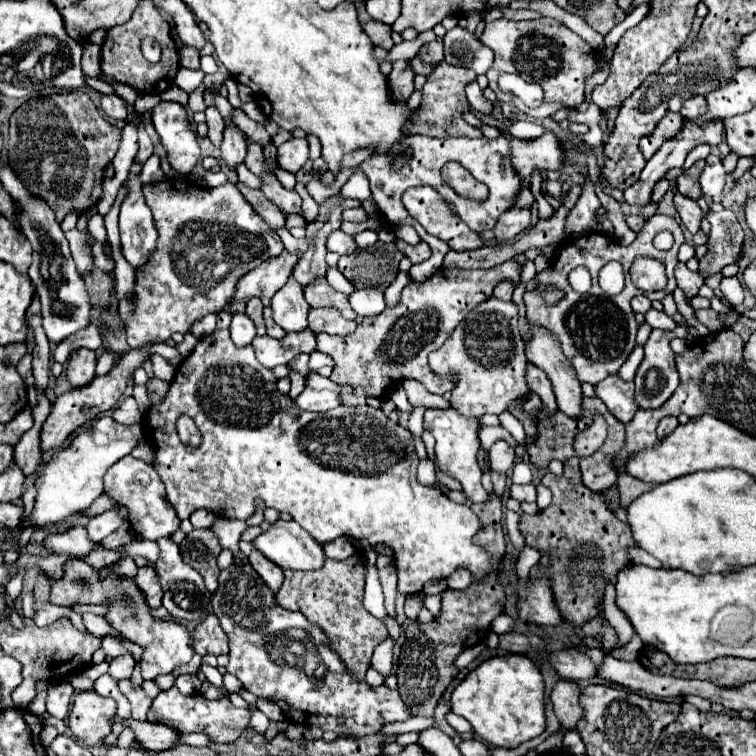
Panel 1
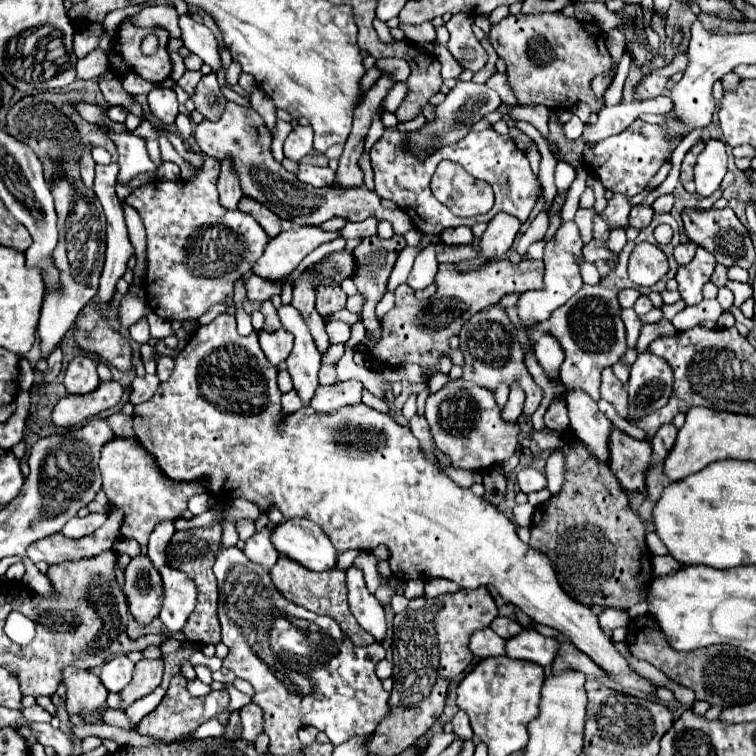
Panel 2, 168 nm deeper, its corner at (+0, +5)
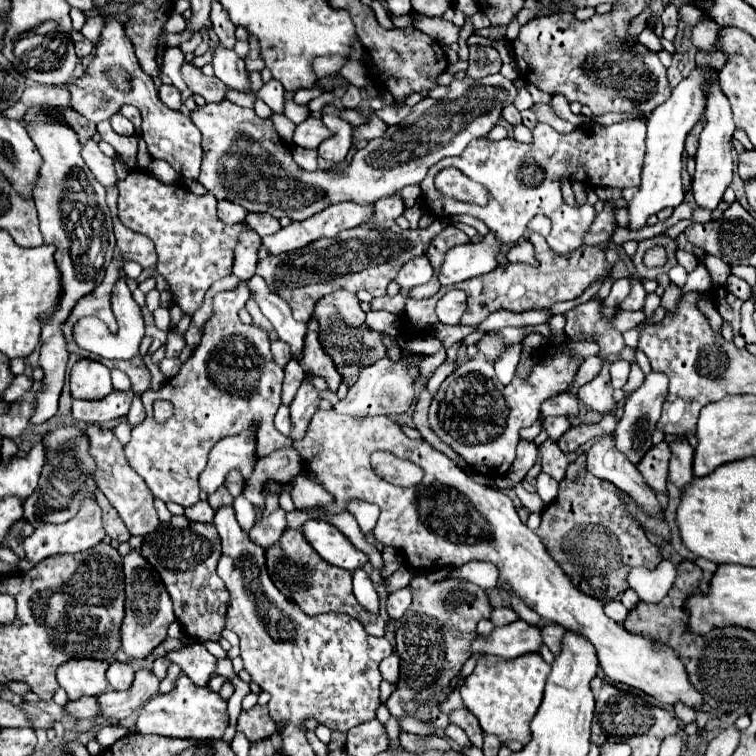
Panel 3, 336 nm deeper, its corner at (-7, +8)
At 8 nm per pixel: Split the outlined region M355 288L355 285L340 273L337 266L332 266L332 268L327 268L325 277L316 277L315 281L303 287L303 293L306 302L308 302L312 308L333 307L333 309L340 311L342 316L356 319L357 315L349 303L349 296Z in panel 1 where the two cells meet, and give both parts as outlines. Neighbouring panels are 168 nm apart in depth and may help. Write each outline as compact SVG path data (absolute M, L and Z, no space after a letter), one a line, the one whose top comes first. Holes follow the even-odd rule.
M332 266L327 268L325 274L326 281L328 281L334 289L338 292L345 294L345 296L350 296L351 292L355 290L355 285L353 285L348 279L346 279L338 270L337 266Z
M316 277L315 281L303 287L303 293L306 302L308 302L312 308L333 307L333 309L340 311L344 317L357 318L356 313L350 306L349 297L334 289L334 287L326 281L325 277Z

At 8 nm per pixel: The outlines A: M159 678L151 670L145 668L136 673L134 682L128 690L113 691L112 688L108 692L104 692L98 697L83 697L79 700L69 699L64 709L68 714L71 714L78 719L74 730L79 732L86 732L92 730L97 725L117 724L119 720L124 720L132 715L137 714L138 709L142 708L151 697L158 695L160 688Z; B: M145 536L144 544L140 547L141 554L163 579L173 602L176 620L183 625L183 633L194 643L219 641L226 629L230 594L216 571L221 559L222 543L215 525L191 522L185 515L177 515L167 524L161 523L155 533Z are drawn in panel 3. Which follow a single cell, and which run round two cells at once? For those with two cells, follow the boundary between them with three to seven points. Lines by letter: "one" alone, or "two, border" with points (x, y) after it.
A: two, border (97, 697), (96, 700), (101, 709), (101, 716), (94, 720), (78, 720)
B: one

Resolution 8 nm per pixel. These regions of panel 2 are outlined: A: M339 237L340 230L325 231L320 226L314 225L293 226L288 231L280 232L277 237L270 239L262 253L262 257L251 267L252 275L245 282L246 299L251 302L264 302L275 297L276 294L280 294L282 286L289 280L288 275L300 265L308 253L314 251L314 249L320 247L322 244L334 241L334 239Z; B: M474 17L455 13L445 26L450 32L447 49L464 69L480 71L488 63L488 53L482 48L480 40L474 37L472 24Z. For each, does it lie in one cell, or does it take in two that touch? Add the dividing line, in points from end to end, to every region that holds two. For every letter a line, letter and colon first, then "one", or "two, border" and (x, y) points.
A: two, border (252, 273), (254, 272), (266, 279), (281, 279), (287, 276)
B: one

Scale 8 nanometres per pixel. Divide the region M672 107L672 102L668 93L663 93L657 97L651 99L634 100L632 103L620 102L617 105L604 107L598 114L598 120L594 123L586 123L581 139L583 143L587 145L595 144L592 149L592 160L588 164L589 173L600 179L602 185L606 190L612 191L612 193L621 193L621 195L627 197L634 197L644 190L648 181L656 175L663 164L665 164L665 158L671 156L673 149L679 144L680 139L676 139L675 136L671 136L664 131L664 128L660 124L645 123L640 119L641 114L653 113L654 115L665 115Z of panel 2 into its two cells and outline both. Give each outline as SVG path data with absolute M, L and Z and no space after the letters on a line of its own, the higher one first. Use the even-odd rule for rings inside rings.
M668 93L651 99L634 100L632 103L620 102L617 105L604 107L594 123L586 123L581 139L587 145L596 144L612 135L622 132L639 119L641 114L653 113L665 115L672 107Z
M640 118L635 119L622 132L595 144L592 149L592 160L588 164L589 173L598 177L606 190L634 197L645 189L645 185L665 164L665 158L671 156L671 152L679 142L680 139L667 134L662 125L645 123Z

